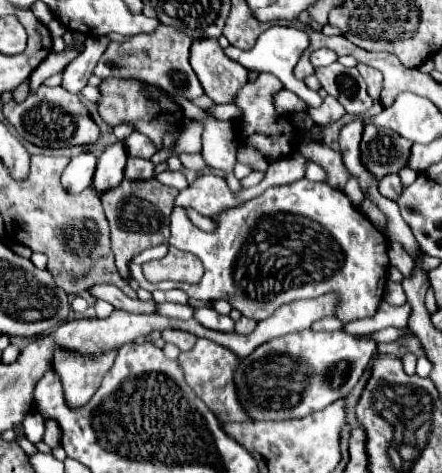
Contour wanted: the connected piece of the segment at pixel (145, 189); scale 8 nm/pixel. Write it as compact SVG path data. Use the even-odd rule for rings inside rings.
M155 177L147 181L127 181L123 179L119 187L101 195L105 215L111 227L111 251L115 255L115 265L125 281L129 275L129 261L141 251L165 243L169 239L169 215L173 211L173 199L177 197L177 189L159 183Z

